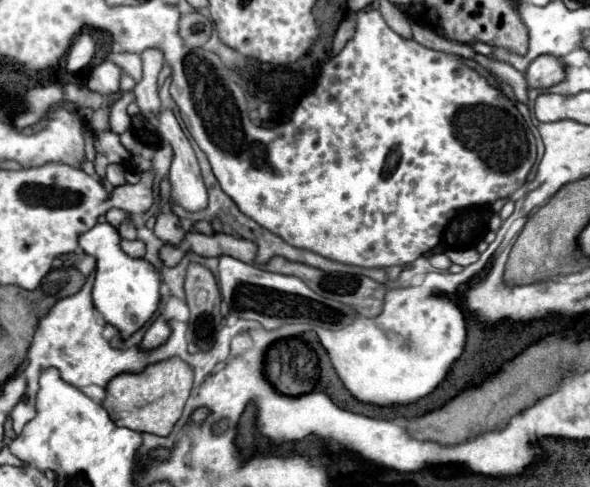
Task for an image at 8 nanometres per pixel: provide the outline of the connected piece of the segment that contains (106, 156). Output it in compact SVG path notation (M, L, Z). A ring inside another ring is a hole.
M101 131L95 135L95 149L97 149L97 159L95 159L95 173L99 181L105 179L105 167L109 163L123 163L129 161L131 155L129 151L121 145L119 135L113 131Z

